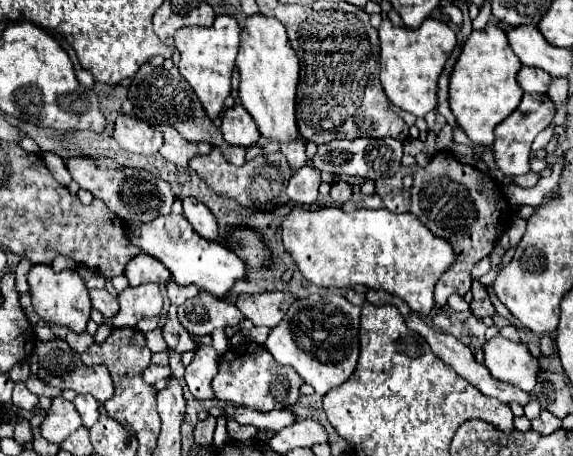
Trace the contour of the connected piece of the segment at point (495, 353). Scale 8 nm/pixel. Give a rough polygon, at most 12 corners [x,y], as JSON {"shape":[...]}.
{"shape":[[497,335],[485,341],[495,379],[533,391],[539,363],[527,345]]}

